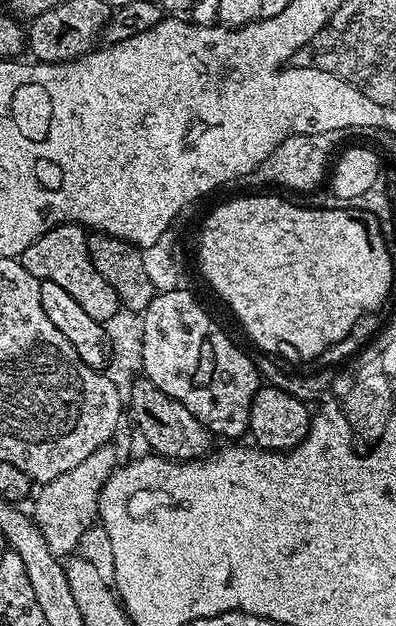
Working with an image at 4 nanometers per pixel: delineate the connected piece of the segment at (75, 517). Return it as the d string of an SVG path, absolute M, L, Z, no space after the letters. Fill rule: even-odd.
M114 444L103 445L89 459L77 463L73 471L65 471L65 475L57 475L57 479L46 482L43 489L34 494L35 511L33 518L36 527L42 531L44 539L51 551L59 559L74 554L79 545L79 540L87 533L91 524L96 524L99 515L99 493L109 475L117 468L115 461ZM75 549L75 550L74 550ZM67 553L67 554L66 554Z

